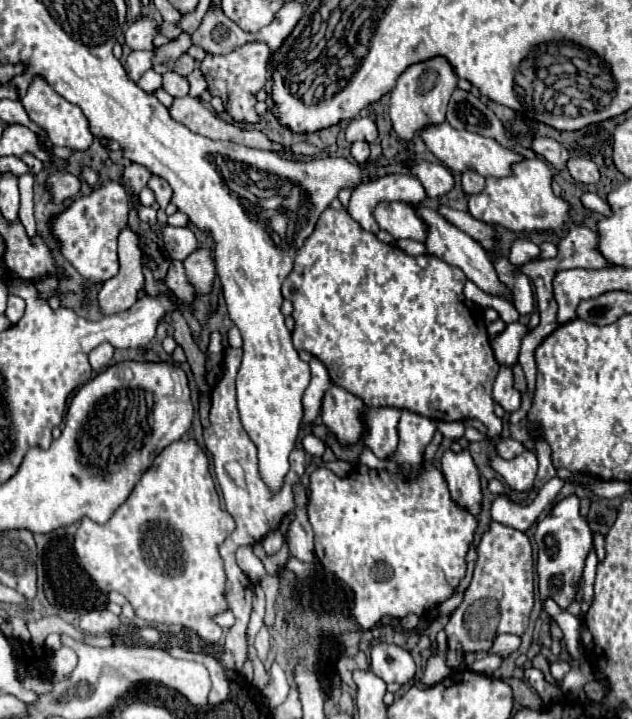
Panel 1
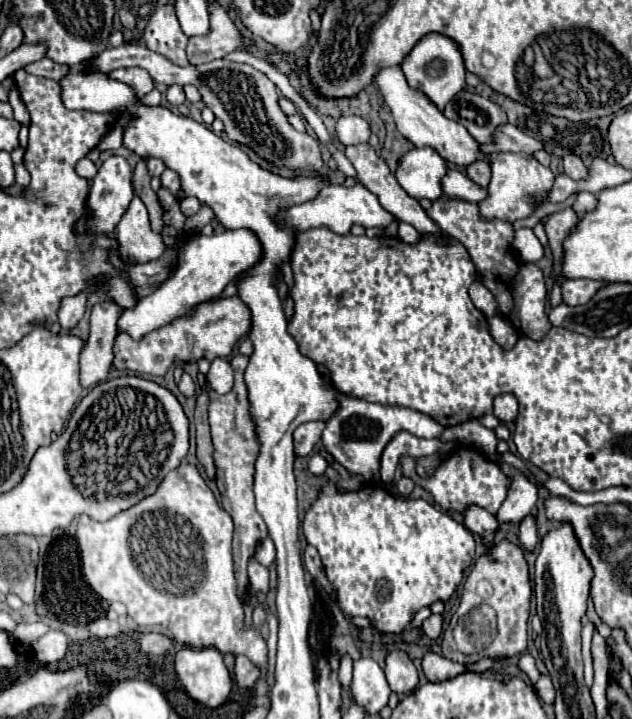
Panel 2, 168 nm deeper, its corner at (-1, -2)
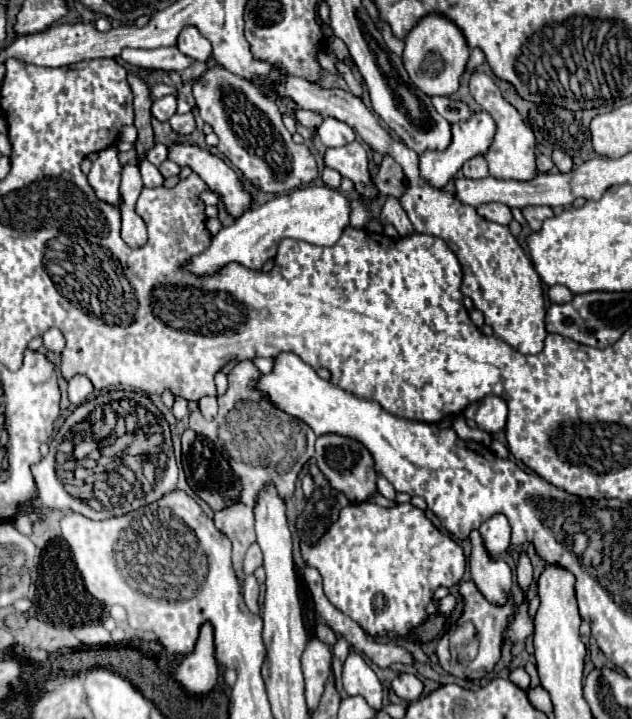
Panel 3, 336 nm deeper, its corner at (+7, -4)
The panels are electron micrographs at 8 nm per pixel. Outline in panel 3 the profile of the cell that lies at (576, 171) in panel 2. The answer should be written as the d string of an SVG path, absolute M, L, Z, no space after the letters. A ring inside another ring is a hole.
M554 150L552 152L552 160L554 160L554 164L556 164L556 168L560 172L570 172L572 170L572 158L568 154L564 154L560 150Z

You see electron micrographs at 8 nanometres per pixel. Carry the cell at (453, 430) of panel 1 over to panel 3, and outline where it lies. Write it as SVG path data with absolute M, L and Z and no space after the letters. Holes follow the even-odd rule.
M496 514L490 520L486 520L480 526L480 536L484 542L484 548L490 556L498 556L508 550L510 546L510 526L504 514Z

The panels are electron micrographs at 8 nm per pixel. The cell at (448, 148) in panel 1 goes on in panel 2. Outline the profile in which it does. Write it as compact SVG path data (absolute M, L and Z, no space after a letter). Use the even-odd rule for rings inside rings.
M400 66L396 68L384 68L376 74L374 82L380 86L380 92L384 94L384 102L388 104L388 108L392 110L392 116L396 120L398 132L408 138L416 148L424 148L430 146L434 148L448 164L458 166L458 168L466 168L472 162L478 162L482 158L488 158L482 150L480 144L474 142L474 138L470 138L470 132L464 126L458 126L458 122L446 118L422 92L408 88L406 78L400 70Z

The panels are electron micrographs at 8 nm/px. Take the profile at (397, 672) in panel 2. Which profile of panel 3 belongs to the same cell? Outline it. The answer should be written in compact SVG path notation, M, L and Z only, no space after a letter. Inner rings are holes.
M400 674L394 678L392 688L396 692L396 696L400 696L406 702L414 702L420 698L424 684L414 676L414 674Z

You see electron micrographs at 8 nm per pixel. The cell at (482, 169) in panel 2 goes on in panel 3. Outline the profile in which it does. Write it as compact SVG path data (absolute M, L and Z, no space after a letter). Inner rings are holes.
M474 156L470 158L464 166L462 172L466 178L486 178L488 176L488 164L484 156Z

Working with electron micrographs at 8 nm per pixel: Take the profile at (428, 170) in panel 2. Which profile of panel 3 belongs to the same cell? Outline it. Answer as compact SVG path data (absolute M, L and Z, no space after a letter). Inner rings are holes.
M472 110L470 120L462 120L458 124L452 124L452 142L446 150L440 152L426 150L420 156L420 174L424 180L428 180L432 186L442 188L446 186L446 182L462 168L462 164L478 154L486 154L486 150L490 148L494 138L494 120L490 118L488 112L484 110Z

